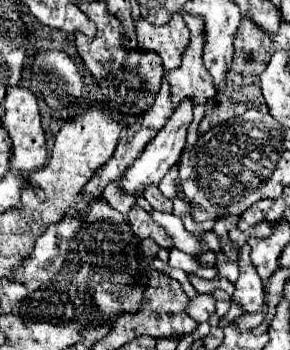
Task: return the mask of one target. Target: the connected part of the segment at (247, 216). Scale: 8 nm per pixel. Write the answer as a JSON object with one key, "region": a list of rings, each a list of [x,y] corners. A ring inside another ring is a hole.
{"region":[[[262,199],[262,201],[258,201],[256,205],[252,205],[252,209],[248,209],[248,211],[240,217],[238,229],[240,229],[240,231],[246,231],[248,227],[264,221],[264,215],[266,215],[266,211],[272,207],[272,203],[274,203],[274,201],[270,201],[270,199]]]}

